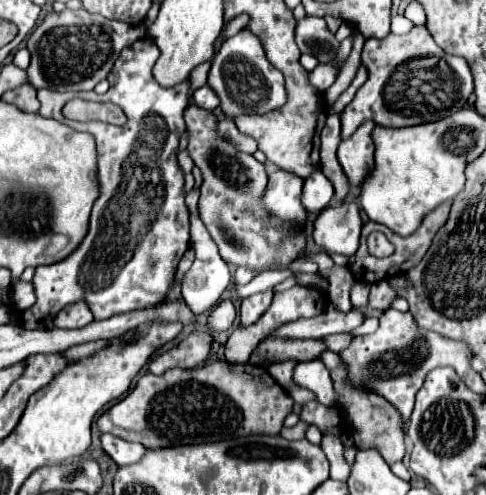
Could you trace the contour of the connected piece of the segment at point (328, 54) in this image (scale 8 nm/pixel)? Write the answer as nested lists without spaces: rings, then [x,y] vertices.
[[[309,15],[297,21],[295,43],[301,49],[301,53],[311,53],[321,63],[327,63],[329,59],[333,59],[335,49],[339,45],[335,35],[327,29],[325,19],[309,17]]]

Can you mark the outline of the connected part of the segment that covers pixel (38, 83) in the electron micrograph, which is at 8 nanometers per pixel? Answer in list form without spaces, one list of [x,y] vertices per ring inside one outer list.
[[[65,9],[61,13],[49,11],[41,25],[27,39],[31,65],[27,67],[29,83],[35,89],[55,91],[89,91],[103,81],[123,47],[145,37],[145,27],[131,27],[121,21],[111,21],[101,15],[91,15],[85,9]]]

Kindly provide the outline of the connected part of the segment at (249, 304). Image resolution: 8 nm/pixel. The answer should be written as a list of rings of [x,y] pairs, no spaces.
[[[265,291],[265,293],[257,293],[257,295],[251,295],[251,297],[245,297],[241,301],[241,327],[249,327],[253,323],[257,323],[257,319],[269,309],[271,305],[271,297],[273,297],[273,291]]]

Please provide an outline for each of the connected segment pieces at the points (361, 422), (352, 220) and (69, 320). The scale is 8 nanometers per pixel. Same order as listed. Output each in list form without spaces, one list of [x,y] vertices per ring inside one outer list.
[[[325,351],[321,355],[323,363],[327,365],[327,369],[331,371],[331,379],[333,379],[333,389],[337,393],[337,403],[343,407],[343,411],[347,413],[347,425],[353,431],[355,437],[355,445],[361,449],[367,447],[377,447],[379,453],[383,455],[383,459],[387,461],[387,465],[393,465],[397,461],[403,459],[405,455],[405,431],[401,427],[401,417],[397,415],[397,409],[387,401],[381,399],[381,395],[377,395],[375,391],[367,391],[367,389],[359,389],[353,387],[349,383],[349,371],[347,365],[343,363],[343,359],[333,351]]]
[[[341,203],[339,207],[327,207],[321,211],[313,223],[313,241],[327,253],[337,255],[353,255],[359,247],[359,233],[361,233],[363,221],[357,203]]]
[[[75,303],[65,307],[63,311],[59,311],[59,315],[55,317],[55,327],[59,329],[77,329],[77,327],[85,327],[93,321],[93,313],[89,311],[89,307],[85,303]]]

